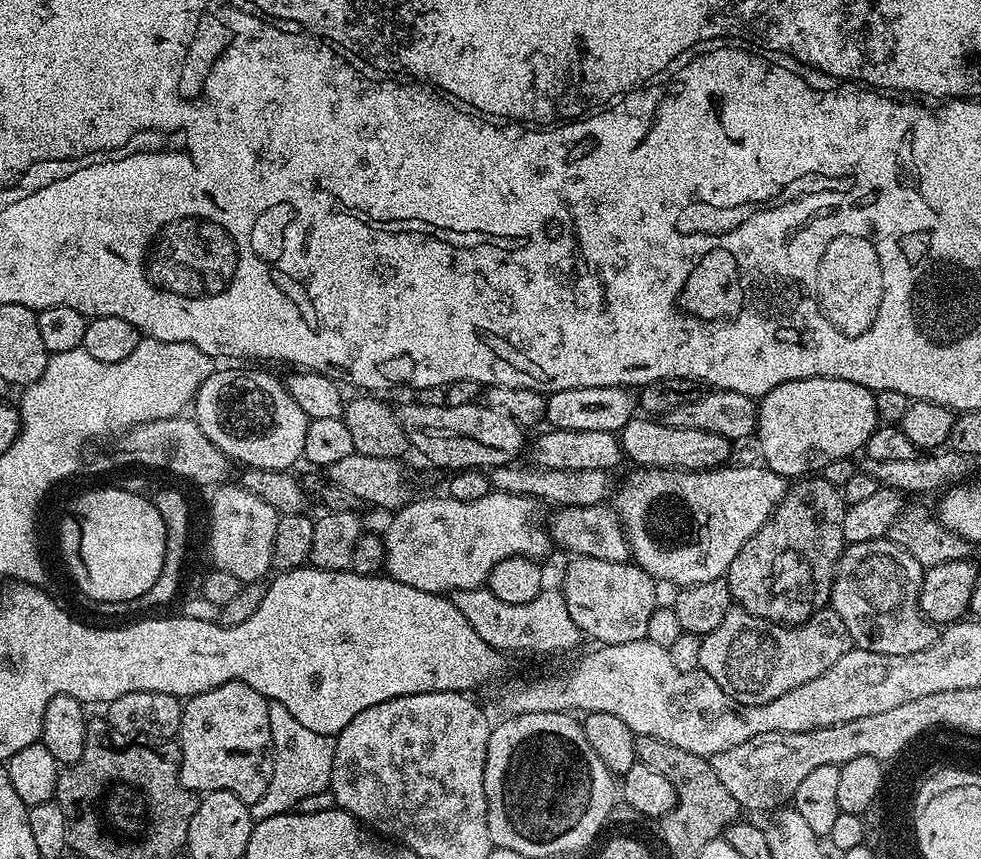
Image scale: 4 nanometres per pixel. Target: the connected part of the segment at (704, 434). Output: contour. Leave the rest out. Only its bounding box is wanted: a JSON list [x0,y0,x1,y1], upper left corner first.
[618,418,733,472]

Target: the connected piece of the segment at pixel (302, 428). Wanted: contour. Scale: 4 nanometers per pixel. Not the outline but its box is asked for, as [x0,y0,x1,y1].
[194,366,308,471]

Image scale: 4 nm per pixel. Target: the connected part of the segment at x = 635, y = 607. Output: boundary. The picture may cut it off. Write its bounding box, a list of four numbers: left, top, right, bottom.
[562,556,658,645]

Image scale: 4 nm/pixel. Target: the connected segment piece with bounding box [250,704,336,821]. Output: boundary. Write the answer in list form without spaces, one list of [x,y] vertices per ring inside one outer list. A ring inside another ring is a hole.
[[[275,705],[274,718],[270,722],[272,731],[272,754],[274,756],[274,774],[270,786],[266,786],[266,794],[258,798],[250,806],[253,821],[274,818],[283,812],[293,811],[303,800],[316,796],[319,792],[327,793],[332,783],[334,770],[333,737],[314,734],[314,730],[306,730],[298,718],[286,710],[286,706]]]

